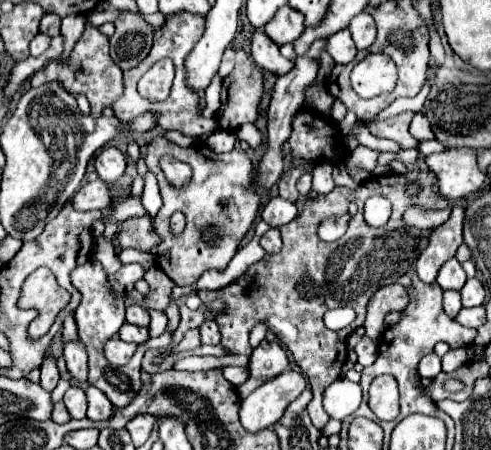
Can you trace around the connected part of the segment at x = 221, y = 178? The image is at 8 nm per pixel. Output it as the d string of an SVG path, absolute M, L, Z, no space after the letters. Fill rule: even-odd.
M156 137L148 145L146 165L156 175L164 201L154 219L154 229L162 237L162 243L152 251L156 265L162 267L162 271L176 285L190 285L198 281L200 275L208 269L226 269L260 211L262 195L254 189L254 167L250 157L242 149L234 149L230 153L216 153L202 143L184 149L164 137ZM162 155L170 155L192 167L192 181L188 187L174 189L168 185L158 165L158 159ZM176 211L182 211L186 215L186 229L180 237L172 237L168 227L170 217Z

